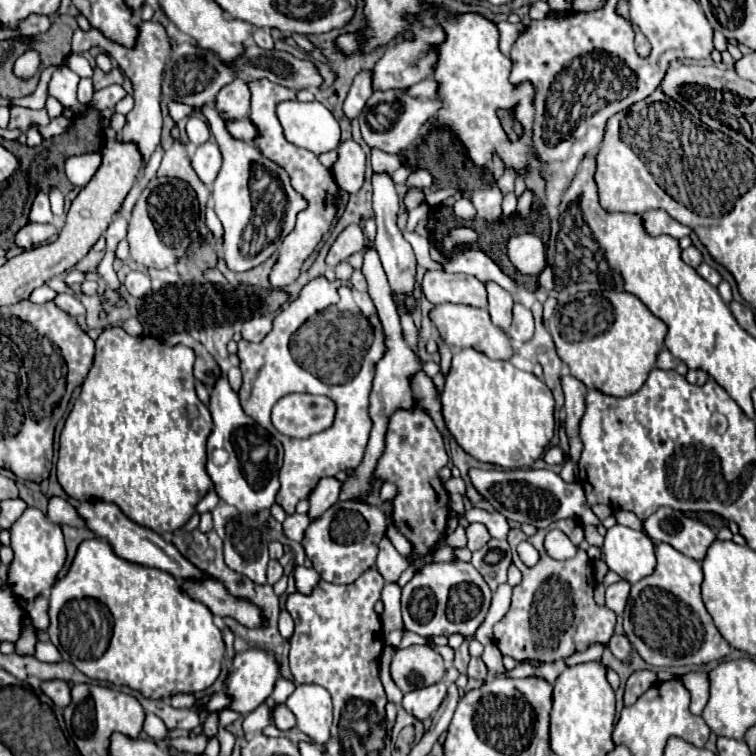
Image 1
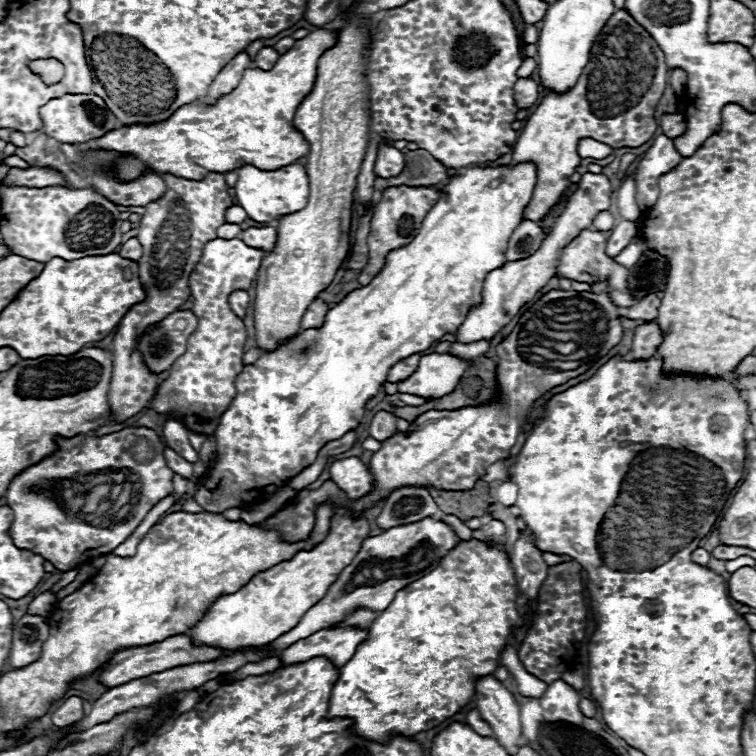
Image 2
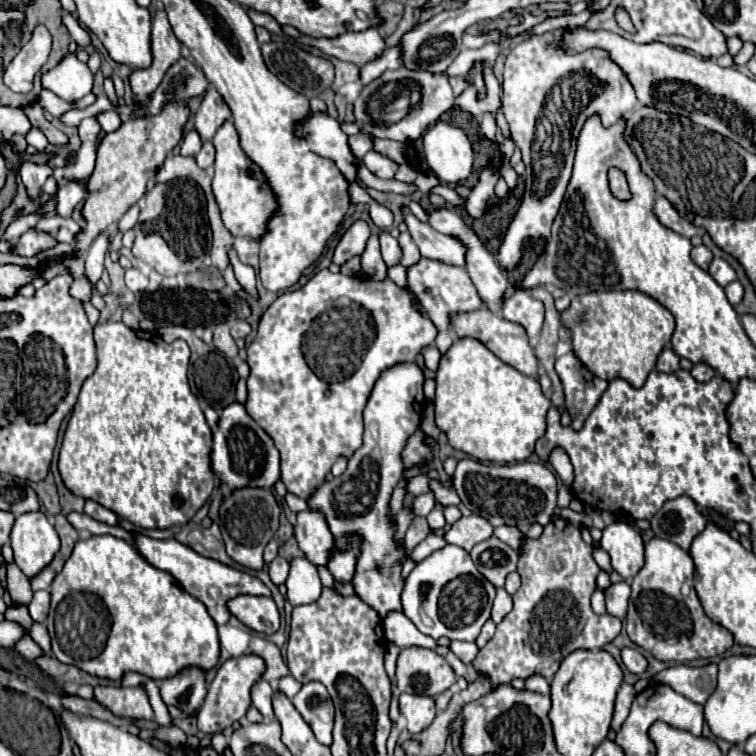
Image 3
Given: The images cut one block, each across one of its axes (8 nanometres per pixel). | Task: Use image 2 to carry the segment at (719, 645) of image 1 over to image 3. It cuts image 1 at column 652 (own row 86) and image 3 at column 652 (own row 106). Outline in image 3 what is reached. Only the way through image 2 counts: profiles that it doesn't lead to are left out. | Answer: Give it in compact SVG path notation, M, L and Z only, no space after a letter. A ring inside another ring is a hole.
M650 538L644 556L646 562L632 580L632 598L626 616L630 640L662 662L684 662L724 654L732 646L732 634L704 614L694 592L694 562L690 554L674 542ZM684 586L690 588L688 594L682 594Z

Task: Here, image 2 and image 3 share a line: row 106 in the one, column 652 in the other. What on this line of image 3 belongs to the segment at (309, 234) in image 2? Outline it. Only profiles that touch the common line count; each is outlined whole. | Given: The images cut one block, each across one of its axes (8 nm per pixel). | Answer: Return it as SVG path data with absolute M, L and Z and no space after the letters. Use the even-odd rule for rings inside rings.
M638 290L576 296L570 308L560 314L560 320L572 332L576 356L592 374L604 380L624 378L636 388L646 382L658 354L674 332L674 316L660 302Z

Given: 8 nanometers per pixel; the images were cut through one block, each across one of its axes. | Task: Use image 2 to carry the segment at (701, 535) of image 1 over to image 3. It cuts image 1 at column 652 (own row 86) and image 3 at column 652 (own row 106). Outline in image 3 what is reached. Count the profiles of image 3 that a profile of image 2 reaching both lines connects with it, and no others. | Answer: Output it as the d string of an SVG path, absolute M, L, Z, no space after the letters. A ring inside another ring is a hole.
M680 496L680 498L668 500L650 520L650 524L652 524L654 536L670 540L680 548L688 550L694 536L704 530L706 518L698 510L696 502L692 502L692 498Z

